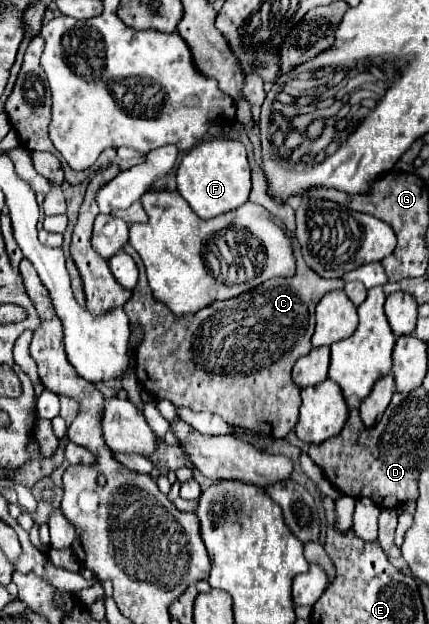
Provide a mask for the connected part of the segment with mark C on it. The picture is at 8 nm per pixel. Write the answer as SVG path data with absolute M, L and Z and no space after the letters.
M292 241L296 247L296 263L298 271L294 277L280 277L270 279L252 291L246 291L238 297L226 301L214 301L208 307L200 309L192 315L176 317L166 305L154 299L144 265L137 252L130 246L124 245L122 251L129 254L138 265L140 277L138 285L132 291L132 299L124 305L126 315L130 317L130 325L138 325L144 331L144 341L136 351L138 361L138 383L140 387L156 399L168 399L174 405L188 407L192 411L210 411L220 415L228 425L240 425L260 437L274 437L282 439L288 431L294 429L298 421L298 407L300 407L300 389L296 389L292 381L292 365L298 357L310 353L312 349L312 333L314 333L314 309L318 301L334 291L342 289L342 279L322 279L318 273L306 267L298 241Z

